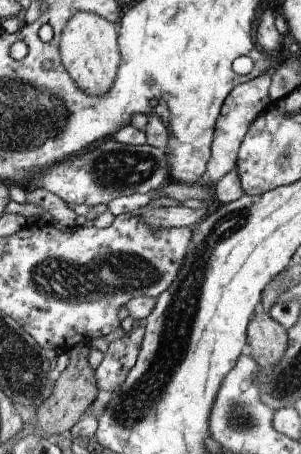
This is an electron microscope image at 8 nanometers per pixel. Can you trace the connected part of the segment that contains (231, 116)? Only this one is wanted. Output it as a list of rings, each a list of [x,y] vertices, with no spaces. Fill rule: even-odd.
[[[269,71],[236,86],[236,89],[232,90],[228,99],[224,102],[220,117],[216,120],[211,156],[206,166],[209,182],[218,182],[220,178],[223,178],[236,167],[237,153],[246,132],[248,132],[248,126],[267,108],[270,102],[270,84],[271,76]]]

